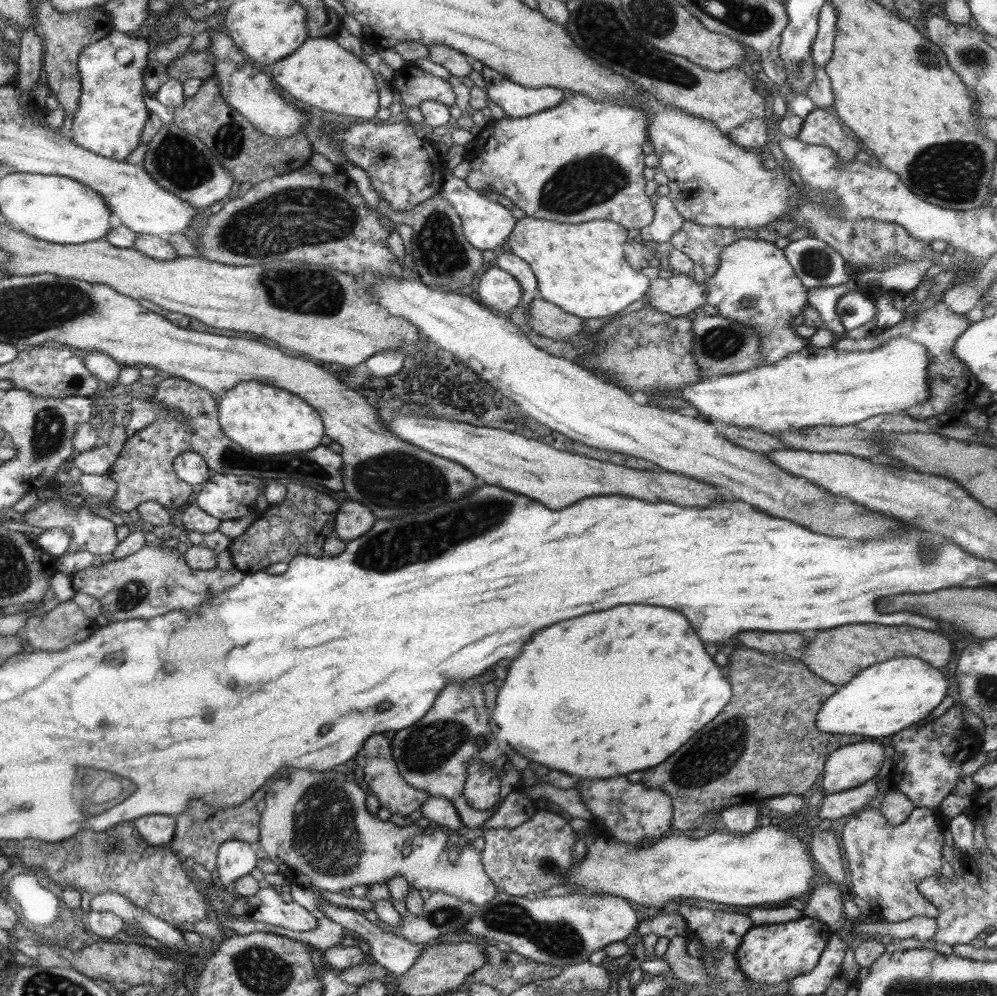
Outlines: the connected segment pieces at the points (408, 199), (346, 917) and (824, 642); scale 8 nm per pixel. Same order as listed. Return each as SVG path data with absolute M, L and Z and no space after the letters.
M369 121L351 124L331 137L341 146L345 160L365 170L379 198L385 198L392 210L404 211L416 208L423 200L441 194L447 165L428 138L419 138L409 122L376 125Z
M318 898L316 904L318 904L320 912L326 914L330 920L340 924L340 926L350 930L352 934L357 935L359 938L367 942L370 946L368 955L369 960L379 964L382 968L385 968L390 972L391 976L395 978L401 978L401 976L404 976L404 973L412 968L412 965L419 959L421 952L427 946L434 946L441 942L440 939L436 938L426 944L414 944L397 934L383 931L378 925L369 922L363 916L362 912L359 912L358 910L342 909L341 907L330 904L330 902L322 898Z
M876 623L843 624L839 627L819 630L814 640L810 640L796 655L814 674L839 687L852 680L864 668L898 656L915 656L934 668L942 669L952 656L952 646L942 633L908 624L898 626Z

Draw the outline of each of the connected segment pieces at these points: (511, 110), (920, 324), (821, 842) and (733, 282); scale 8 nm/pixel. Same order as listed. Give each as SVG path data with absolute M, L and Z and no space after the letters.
M484 66L482 69L487 96L502 108L505 116L522 118L558 106L564 98L564 89L524 88L506 75Z
M938 299L919 310L915 319L904 319L892 328L884 329L884 331L879 330L879 335L870 335L862 339L851 339L848 336L843 336L833 342L832 346L840 351L862 352L870 350L870 348L878 348L883 342L896 336L909 338L912 342L923 344L926 351L928 351L928 359L930 359L930 364L928 364L927 368L929 397L922 404L908 408L908 410L904 410L901 413L910 415L918 421L924 421L927 418L944 414L957 402L972 400L977 391L981 389L980 383L970 372L970 369L954 357L954 343L966 331L966 328L970 328L970 324L972 322L968 321L966 314L960 315L957 312L950 311L941 299Z
M815 827L810 840L812 859L820 866L823 874L828 874L830 880L842 888L846 888L844 872L848 861L840 852L837 838L831 830L820 832Z
M743 238L732 242L722 249L719 256L719 265L711 277L706 277L708 286L708 304L718 308L718 315L744 325L754 327L761 336L762 355L764 365L776 364L794 352L806 348L810 338L804 338L794 331L791 323L795 317L802 315L806 309L808 289L796 276L784 251L772 240L752 240Z

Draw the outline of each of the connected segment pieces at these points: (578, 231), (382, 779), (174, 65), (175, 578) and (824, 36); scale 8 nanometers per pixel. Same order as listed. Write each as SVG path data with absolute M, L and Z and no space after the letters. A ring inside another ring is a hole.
M528 215L516 221L507 238L511 252L527 262L535 274L541 299L554 302L556 307L582 320L616 315L633 302L642 299L650 290L650 277L644 275L642 270L630 267L624 260L622 244L628 241L628 230L616 221L589 220L580 224L558 224L555 220Z
M382 733L369 736L354 758L358 766L364 769L363 786L377 796L382 809L388 809L390 813L408 817L413 812L420 810L422 804L432 798L430 792L413 788L404 781L391 755L391 739L385 737Z
M189 49L167 66L167 75L182 84L187 78L199 78L205 81L213 75L214 63L214 57L208 56L206 51L194 54Z
M144 545L130 556L99 566L87 566L70 577L75 591L99 600L104 616L119 621L133 618L148 620L172 610L197 610L213 594L236 586L244 576L245 573L236 568L230 571L218 568L193 570L176 547Z
M828 1L826 7L819 12L818 30L811 46L813 62L825 68L825 64L833 55L837 10Z

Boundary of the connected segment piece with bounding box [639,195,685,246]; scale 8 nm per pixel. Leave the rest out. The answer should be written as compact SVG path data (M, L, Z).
M668 195L654 198L655 215L653 221L644 229L640 229L640 237L643 243L656 246L662 242L671 242L671 236L676 234L685 221L682 215L674 208Z

